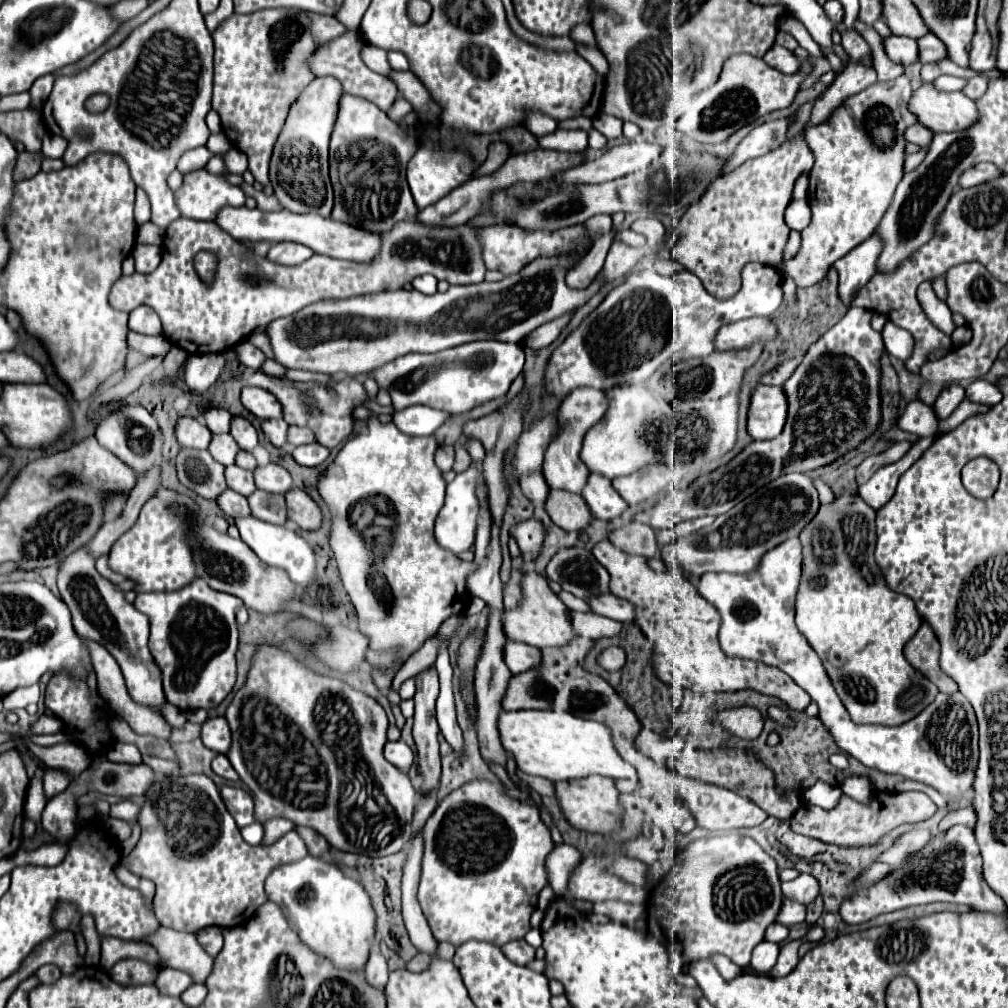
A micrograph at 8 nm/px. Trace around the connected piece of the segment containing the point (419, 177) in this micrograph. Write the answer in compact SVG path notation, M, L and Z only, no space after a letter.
M419 146L417 154L409 160L406 178L407 182L409 182L409 188L415 204L419 210L422 210L447 196L453 188L457 188L463 182L471 180L475 170L477 170L477 164L469 156L465 156L465 154L457 154L455 150L443 150L441 146L437 146L437 148Z

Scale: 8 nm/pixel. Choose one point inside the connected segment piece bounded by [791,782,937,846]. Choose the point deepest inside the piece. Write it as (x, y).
(850, 822)

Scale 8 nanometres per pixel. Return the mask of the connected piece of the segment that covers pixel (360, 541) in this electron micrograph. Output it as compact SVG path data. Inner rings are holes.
M369 418L369 420L367 420L367 434L359 434L359 436L349 438L347 444L345 444L345 446L339 450L339 454L335 456L335 460L329 464L329 470L327 470L325 474L321 474L321 476L319 476L319 482L317 482L317 492L319 492L319 496L323 498L323 502L327 504L329 512L331 512L329 546L331 546L331 550L333 550L333 554L335 554L335 560L337 560L337 566L339 566L339 574L341 574L341 580L343 580L343 586L345 586L345 590L347 590L347 594L349 594L349 598L351 598L351 602L353 602L353 606L355 606L355 610L357 610L359 630L369 638L369 648L373 648L373 650L399 648L399 660L401 660L401 662L405 662L405 660L411 656L411 652L419 650L419 648L423 646L423 642L425 642L427 638L431 638L431 636L437 632L437 628L441 626L441 622L443 622L445 618L449 618L455 610L461 612L461 610L467 608L467 600L469 600L469 596L467 596L465 580L467 580L467 576L469 576L473 570L477 570L473 564L469 564L469 562L461 562L455 554L451 554L449 550L441 548L441 546L435 542L435 536L433 536L433 524L435 524L437 512L439 512L441 506L443 506L445 486L447 486L445 480L443 480L441 470L439 470L439 468L435 466L435 462L433 462L433 454L435 454L435 450L437 450L437 442L435 442L433 436L427 436L427 438L407 436L407 434L403 434L393 422L389 422L389 424L381 424L377 418ZM367 506L371 506L373 512L385 512L385 524L381 524L381 526L385 528L385 542L383 542L383 546L377 546L379 542L377 542L375 538L365 538L365 536L367 536L365 530L357 530L357 526L355 526L355 520L361 518L361 514L365 512ZM375 546L377 546L377 550L381 552L381 560L375 558L375 552L373 552Z

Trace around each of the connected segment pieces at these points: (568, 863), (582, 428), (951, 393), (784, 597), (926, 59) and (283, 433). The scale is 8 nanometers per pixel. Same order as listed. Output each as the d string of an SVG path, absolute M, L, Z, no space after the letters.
M561 844L561 846L553 848L553 852L547 860L547 870L549 870L549 884L557 898L567 896L569 878L571 878L573 870L577 868L577 864L581 862L581 858L583 856L579 854L579 850L569 844Z
M577 388L575 392L571 392L561 406L555 412L557 424L559 424L559 434L555 434L555 440L549 440L547 450L545 450L545 460L543 460L543 476L549 484L549 488L561 488L567 492L575 492L579 494L583 488L583 482L589 476L587 466L583 464L583 460L579 458L579 450L581 450L581 442L585 432L601 420L601 416L607 410L607 398L601 390L591 390L591 388Z
M953 384L953 386L949 386L949 388L943 388L943 392L937 396L933 408L935 408L937 416L943 420L943 418L947 418L947 416L957 408L957 404L959 404L963 398L965 398L965 390L963 390L959 384Z
M799 538L785 540L777 548L771 548L759 564L757 570L747 572L747 574L725 574L725 572L715 572L715 574L705 574L705 578L699 578L697 590L699 594L711 602L717 612L721 614L721 628L719 628L719 642L721 648L729 656L739 656L739 658L751 658L765 662L769 666L775 666L789 674L819 706L819 718L823 724L829 728L833 734L837 746L853 756L855 760L863 762L869 768L877 768L887 774L899 774L909 780L917 780L923 784L929 784L937 788L939 792L947 796L963 796L967 790L971 790L973 778L975 778L975 768L979 760L979 746L977 746L977 718L967 702L967 698L959 692L953 694L943 694L939 692L935 700L915 716L915 720L909 720L901 726L869 726L869 724L855 724L849 716L847 710L843 708L839 696L835 696L835 690L831 688L831 682L827 680L827 672L823 672L823 666L819 664L819 656L811 652L807 640L799 634L795 628L795 592L799 586L799 576L801 576L801 542Z
M931 34L917 38L917 48L919 48L919 62L921 64L937 62L937 60L943 60L947 56L943 42L937 36L931 36Z
M271 418L271 420L261 420L261 430L263 434L269 438L269 442L277 448L281 448L285 444L287 438L287 422L281 418Z

